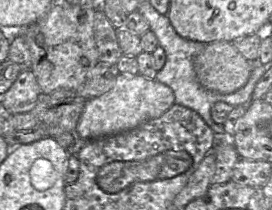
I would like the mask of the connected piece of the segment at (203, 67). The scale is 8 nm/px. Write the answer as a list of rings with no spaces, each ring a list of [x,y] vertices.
[[[213,42],[194,58],[198,82],[219,94],[236,92],[246,85],[253,62],[244,58],[231,42]]]

